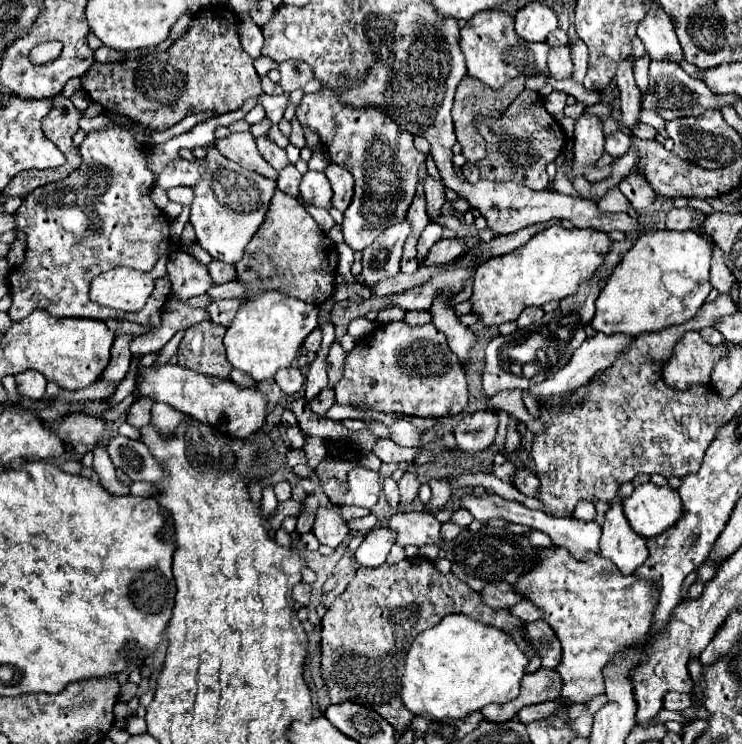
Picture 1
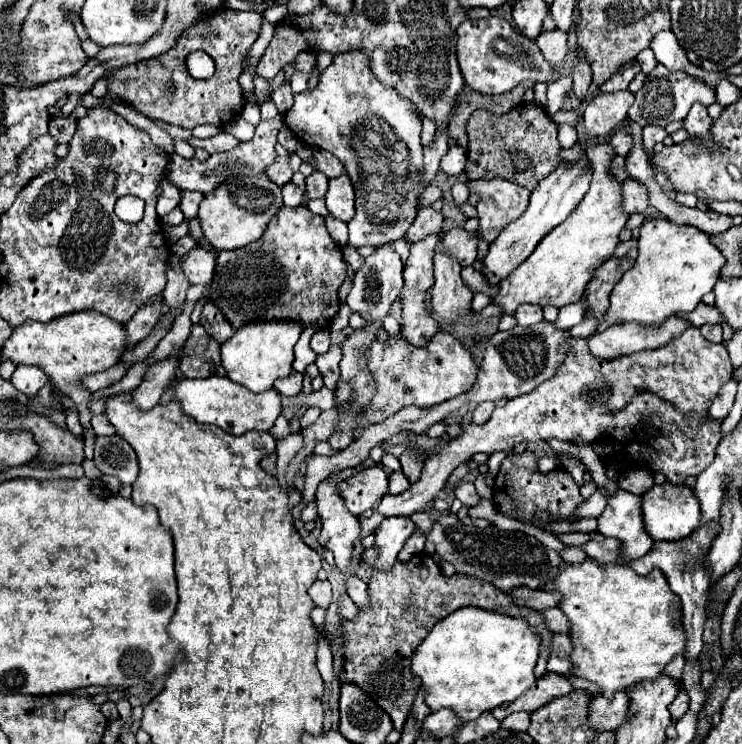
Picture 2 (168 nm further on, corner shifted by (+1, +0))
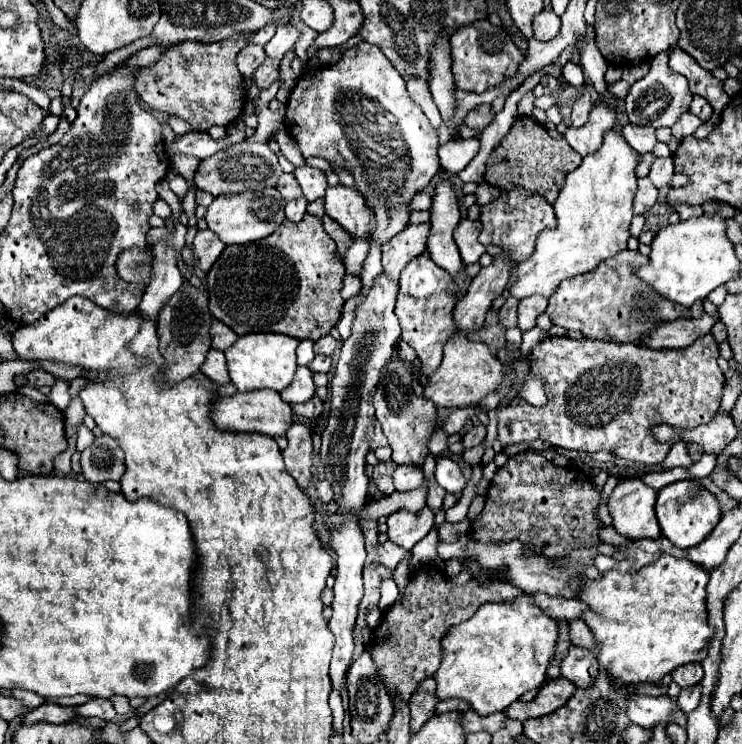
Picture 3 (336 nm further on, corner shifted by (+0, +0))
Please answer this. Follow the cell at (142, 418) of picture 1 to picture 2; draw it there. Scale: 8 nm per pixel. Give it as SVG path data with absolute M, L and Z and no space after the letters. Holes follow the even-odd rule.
M166 358L166 360L160 360L160 362L156 362L156 364L152 364L148 368L148 372L144 374L142 384L132 392L136 404L142 410L150 410L150 408L154 408L158 404L162 392L176 378L178 364L180 364L178 358Z

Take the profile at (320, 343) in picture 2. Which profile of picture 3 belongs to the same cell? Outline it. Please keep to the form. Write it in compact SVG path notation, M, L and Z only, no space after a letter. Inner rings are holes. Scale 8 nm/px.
M327 334L327 336L323 336L323 338L319 338L317 342L315 342L315 352L317 354L325 354L325 356L331 356L333 354L333 350L335 350L335 340Z

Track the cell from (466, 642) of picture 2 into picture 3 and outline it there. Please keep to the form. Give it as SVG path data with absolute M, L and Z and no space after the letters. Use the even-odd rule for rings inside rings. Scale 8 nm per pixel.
M523 594L509 602L493 602L483 604L469 620L453 626L443 636L443 660L433 676L437 682L437 698L449 700L459 698L465 700L479 716L487 716L493 712L503 712L511 702L519 700L527 690L539 688L547 680L547 666L553 658L553 648L557 642L557 622L533 604L531 594Z

